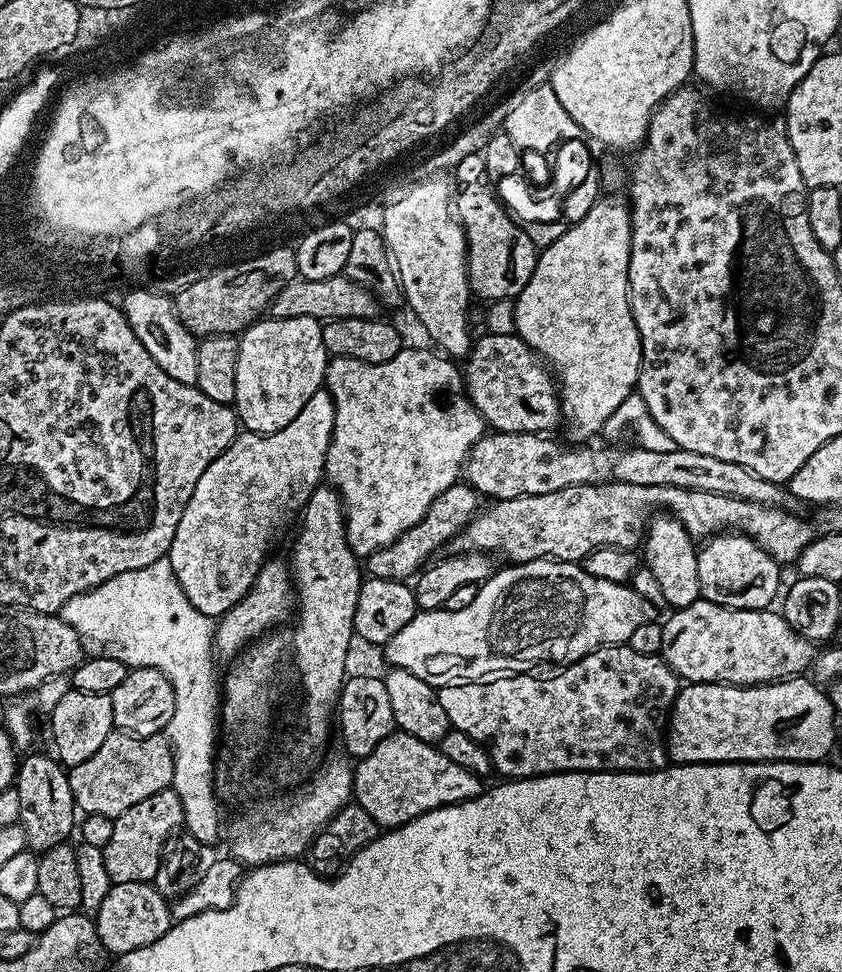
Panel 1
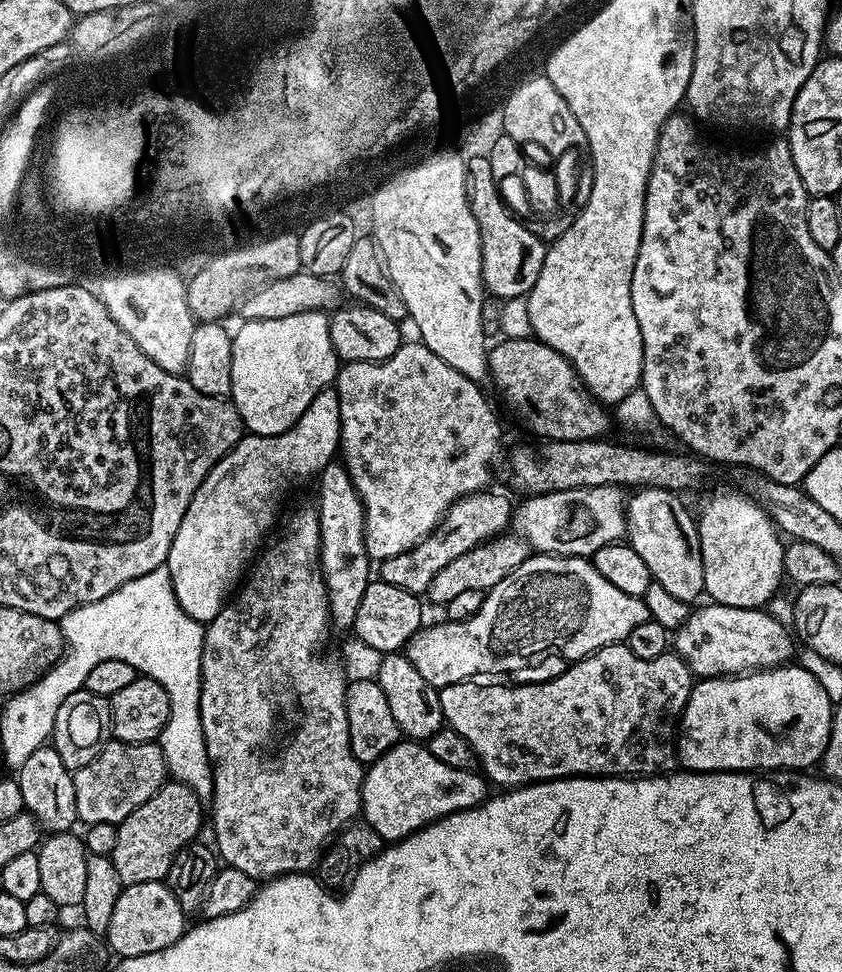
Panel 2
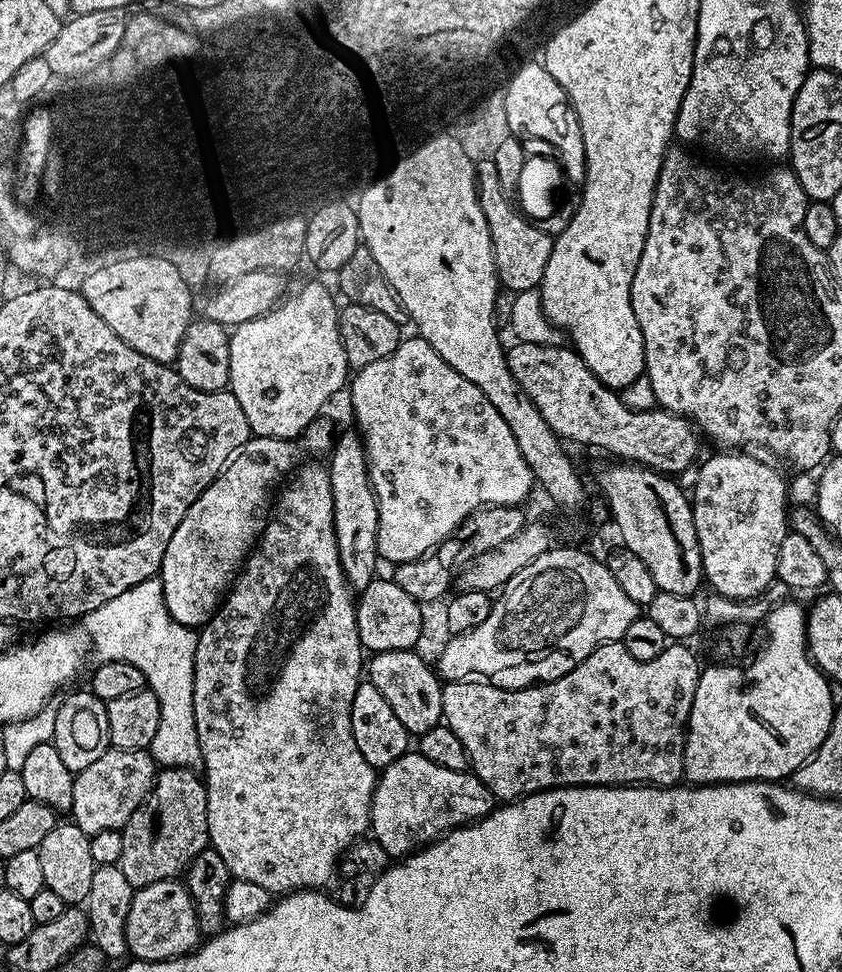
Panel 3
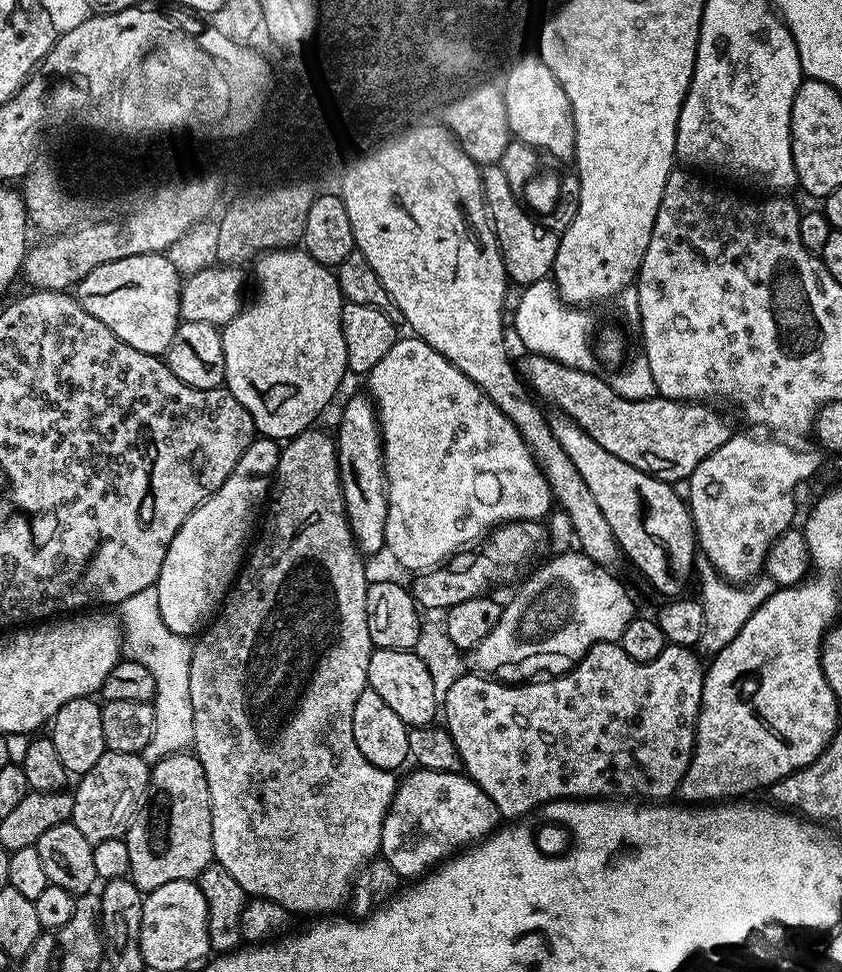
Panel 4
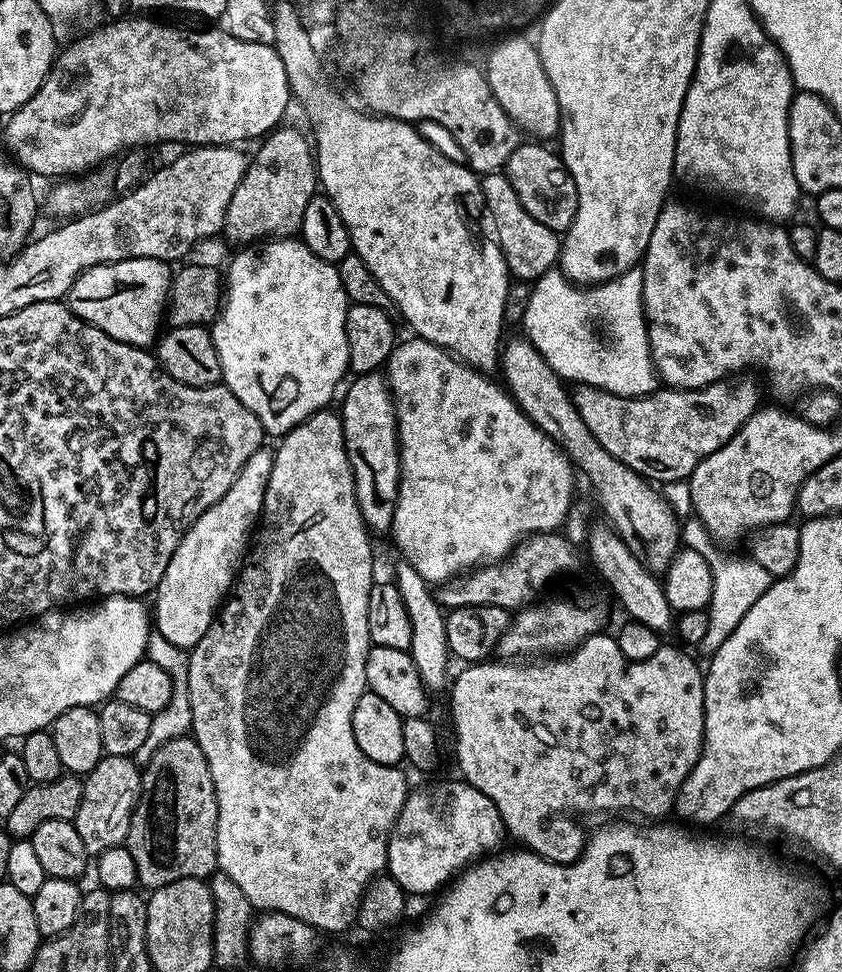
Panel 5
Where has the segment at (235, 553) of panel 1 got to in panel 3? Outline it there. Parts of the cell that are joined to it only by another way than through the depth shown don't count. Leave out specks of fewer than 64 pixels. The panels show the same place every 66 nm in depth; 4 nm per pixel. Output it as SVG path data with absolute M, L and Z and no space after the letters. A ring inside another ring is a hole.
M324 419L312 420L310 426L306 426L304 433L295 440L253 435L252 439L247 440L240 451L224 465L218 478L214 478L212 485L193 504L188 505L182 522L178 522L166 546L166 554L162 558L158 573L164 591L166 610L170 610L174 622L196 630L207 624L209 618L215 614L240 569L244 567L245 560L248 559L252 549L256 547L257 540L264 532L278 489L285 483L289 473L301 463L300 452L305 452L308 455L305 457L308 458L320 458L320 455L323 457L331 453L334 431L332 432L331 422Z

